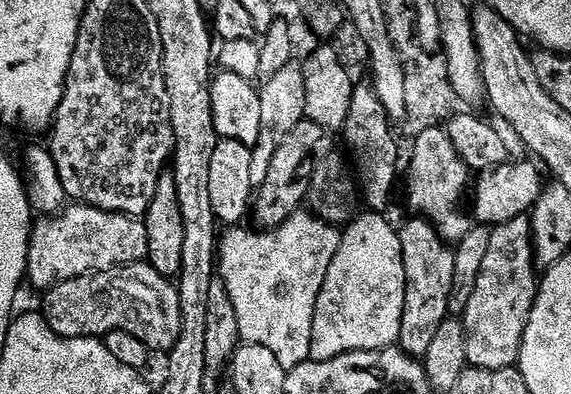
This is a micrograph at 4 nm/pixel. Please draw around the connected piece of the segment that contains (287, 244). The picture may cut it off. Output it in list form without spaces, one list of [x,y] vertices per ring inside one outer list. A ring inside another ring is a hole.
[[[298,212],[289,217],[283,225],[278,226],[275,230],[265,230],[257,232],[261,234],[247,234],[243,238],[243,260],[233,262],[229,266],[229,278],[224,279],[227,292],[231,296],[231,304],[235,306],[235,316],[239,320],[239,332],[242,339],[250,346],[262,346],[271,348],[279,360],[281,367],[285,371],[296,368],[299,364],[310,361],[309,353],[311,352],[311,324],[315,320],[315,304],[319,300],[319,292],[323,288],[323,280],[327,280],[327,268],[331,268],[331,260],[335,252],[339,252],[341,247],[341,234],[336,225],[330,225],[322,222],[320,218],[309,212]]]

